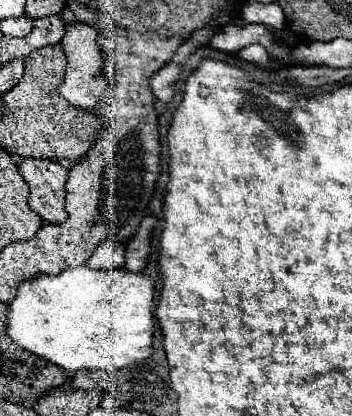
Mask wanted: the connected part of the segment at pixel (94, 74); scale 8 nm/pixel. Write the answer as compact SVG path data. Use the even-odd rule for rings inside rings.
M81 22L67 26L63 36L63 50L67 56L67 78L59 86L59 94L63 94L63 98L73 106L87 108L87 110L97 106L101 96L111 94L113 90L113 82L107 74L107 58L101 52L101 46L97 44L97 36L99 32L93 26Z

